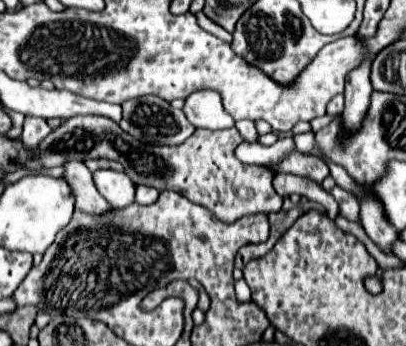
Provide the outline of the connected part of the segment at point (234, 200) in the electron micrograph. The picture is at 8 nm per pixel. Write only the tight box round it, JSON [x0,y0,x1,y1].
[60,115,282,223]

